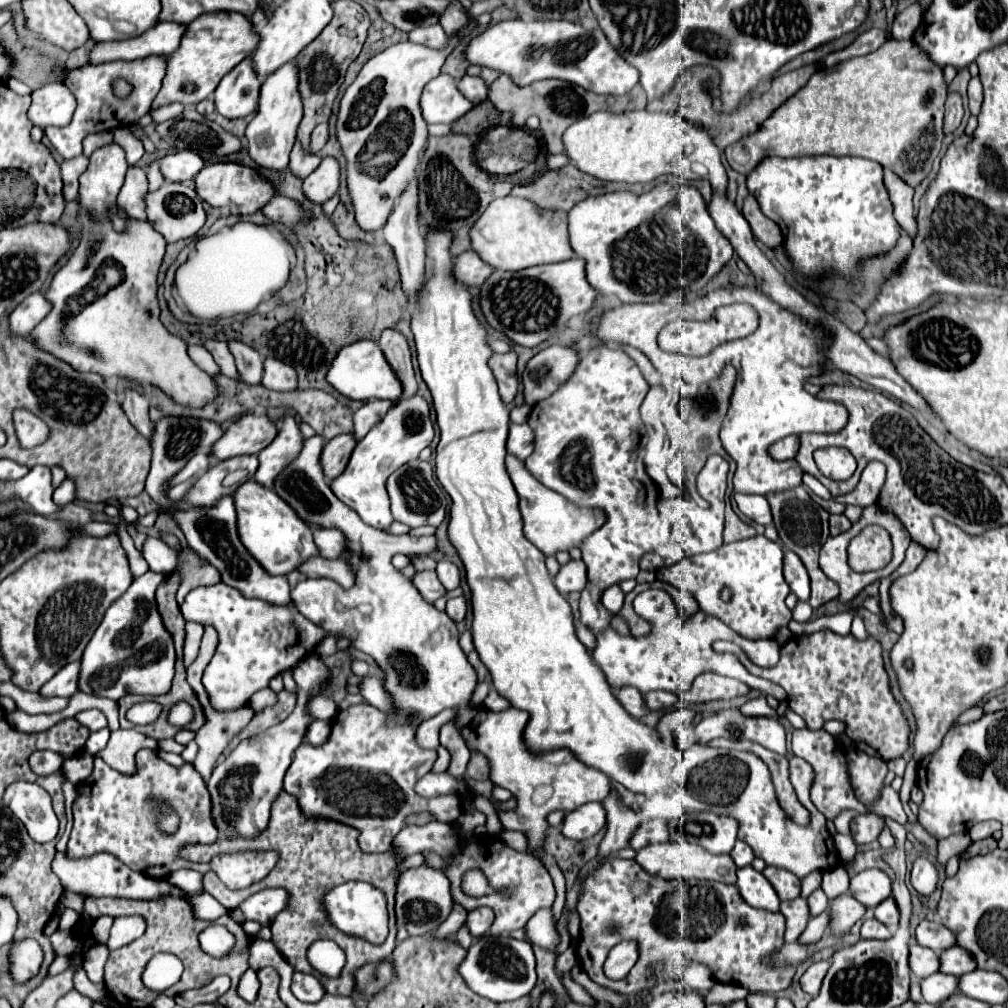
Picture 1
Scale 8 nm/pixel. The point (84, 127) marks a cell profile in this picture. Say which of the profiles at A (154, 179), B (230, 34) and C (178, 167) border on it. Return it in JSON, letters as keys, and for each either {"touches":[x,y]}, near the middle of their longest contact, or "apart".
{"A":"apart","B":{"touches":[161,83]},"C":"apart"}

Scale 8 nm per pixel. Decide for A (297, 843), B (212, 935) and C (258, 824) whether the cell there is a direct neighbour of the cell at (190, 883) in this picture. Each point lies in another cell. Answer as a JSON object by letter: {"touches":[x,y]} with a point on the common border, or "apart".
{"A":{"touches":[203,882]},"B":"apart","C":"apart"}

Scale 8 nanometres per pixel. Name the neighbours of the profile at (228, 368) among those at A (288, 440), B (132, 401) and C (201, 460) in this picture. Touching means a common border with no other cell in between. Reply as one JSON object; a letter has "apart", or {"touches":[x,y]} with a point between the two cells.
{"A":"apart","B":"apart","C":"apart"}

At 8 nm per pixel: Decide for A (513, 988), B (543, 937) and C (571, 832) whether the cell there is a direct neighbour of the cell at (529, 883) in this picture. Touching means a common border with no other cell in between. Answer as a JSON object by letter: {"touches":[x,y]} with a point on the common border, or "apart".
{"A":{"touches":[499,934]},"B":{"touches":[535,913]},"C":"apart"}

